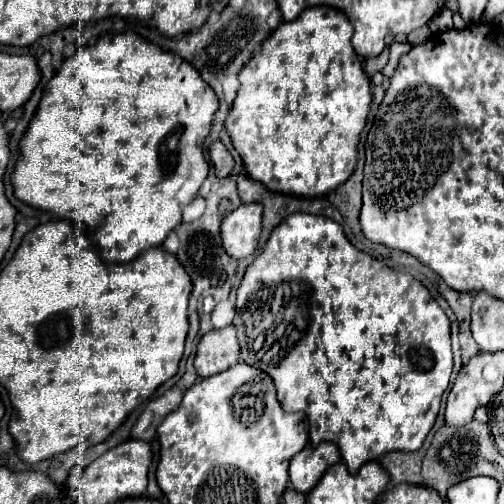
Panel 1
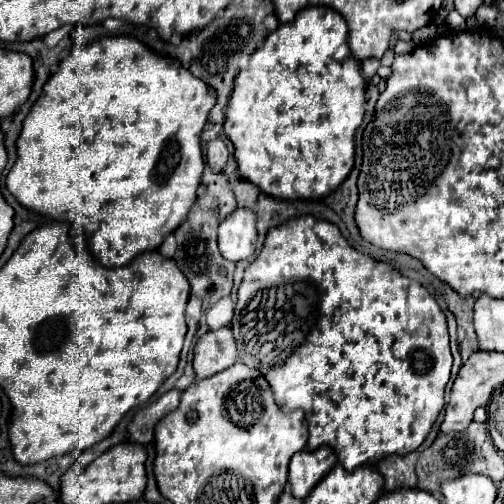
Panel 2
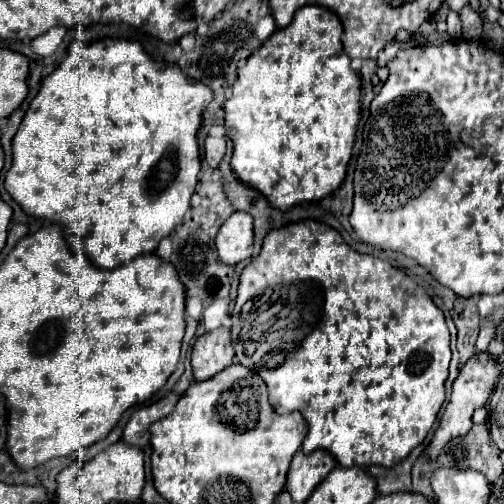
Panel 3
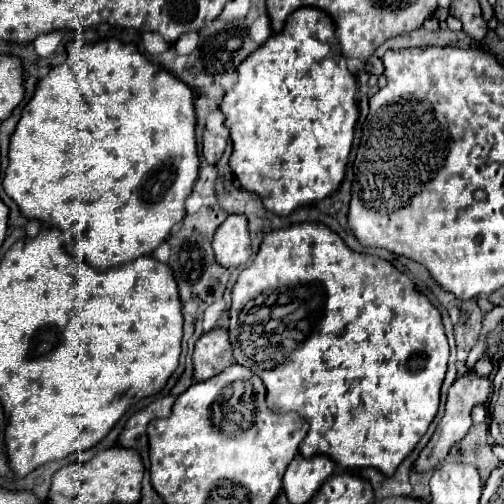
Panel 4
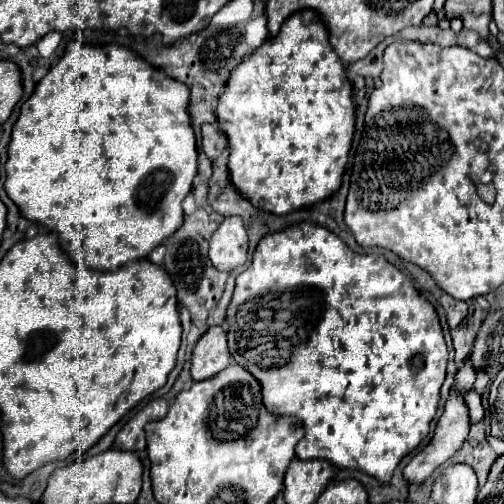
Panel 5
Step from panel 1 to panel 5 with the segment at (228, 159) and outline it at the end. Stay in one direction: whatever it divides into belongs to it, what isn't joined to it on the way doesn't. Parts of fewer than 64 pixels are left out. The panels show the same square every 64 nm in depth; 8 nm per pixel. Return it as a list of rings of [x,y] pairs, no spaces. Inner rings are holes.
[[[202,124],[202,150],[210,160],[220,156],[226,144],[226,136],[214,124]]]

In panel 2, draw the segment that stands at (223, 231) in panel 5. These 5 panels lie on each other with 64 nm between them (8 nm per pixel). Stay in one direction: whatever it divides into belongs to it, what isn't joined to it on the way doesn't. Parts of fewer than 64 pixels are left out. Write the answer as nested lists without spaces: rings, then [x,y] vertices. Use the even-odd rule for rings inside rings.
[[[236,208],[218,226],[218,248],[220,254],[230,262],[250,258],[254,254],[256,238],[256,214],[246,208]]]

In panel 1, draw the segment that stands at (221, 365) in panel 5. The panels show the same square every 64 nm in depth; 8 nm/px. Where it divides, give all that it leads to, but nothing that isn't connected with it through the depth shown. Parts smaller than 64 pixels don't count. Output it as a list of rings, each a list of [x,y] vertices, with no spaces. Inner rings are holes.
[[[226,326],[220,330],[210,330],[200,338],[194,368],[200,378],[208,378],[234,366],[238,358],[240,348],[236,340],[236,330],[234,326]]]

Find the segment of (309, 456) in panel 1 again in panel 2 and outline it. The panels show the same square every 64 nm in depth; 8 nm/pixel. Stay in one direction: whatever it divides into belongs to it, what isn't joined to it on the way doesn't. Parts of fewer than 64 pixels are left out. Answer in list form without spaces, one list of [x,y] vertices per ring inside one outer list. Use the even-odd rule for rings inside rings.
[[[318,448],[314,452],[296,452],[290,460],[288,484],[296,498],[304,500],[312,488],[334,468],[336,454],[330,448]]]

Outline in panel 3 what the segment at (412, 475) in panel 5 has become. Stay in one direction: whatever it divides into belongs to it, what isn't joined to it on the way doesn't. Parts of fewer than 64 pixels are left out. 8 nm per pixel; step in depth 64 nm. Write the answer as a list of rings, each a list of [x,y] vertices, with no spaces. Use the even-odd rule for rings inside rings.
[[[480,354],[480,356],[472,356],[464,368],[460,370],[458,378],[454,380],[452,384],[452,394],[450,394],[450,400],[444,408],[444,414],[442,414],[442,428],[438,426],[432,442],[426,446],[424,450],[424,456],[428,456],[428,460],[436,460],[442,452],[442,448],[452,440],[452,438],[458,438],[458,436],[464,436],[470,428],[472,428],[472,412],[480,406],[484,406],[496,386],[496,380],[500,380],[500,366],[498,366],[498,360],[488,360],[488,354]]]

